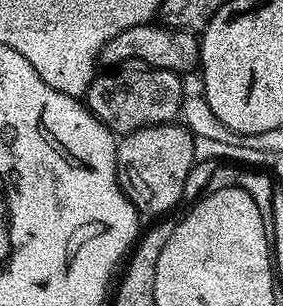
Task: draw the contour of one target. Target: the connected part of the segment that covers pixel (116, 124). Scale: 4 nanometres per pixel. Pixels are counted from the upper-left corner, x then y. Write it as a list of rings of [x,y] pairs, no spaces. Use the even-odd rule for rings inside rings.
[[[126,64],[95,73],[84,93],[84,105],[115,135],[131,134],[145,126],[165,126],[179,117],[184,99],[182,82],[172,70]]]

